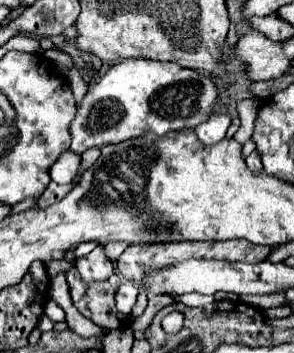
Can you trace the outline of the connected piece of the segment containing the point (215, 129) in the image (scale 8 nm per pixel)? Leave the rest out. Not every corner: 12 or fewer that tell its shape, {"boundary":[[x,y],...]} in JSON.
{"boundary":[[214,114],[196,128],[202,144],[220,142],[230,126],[228,114]]}

